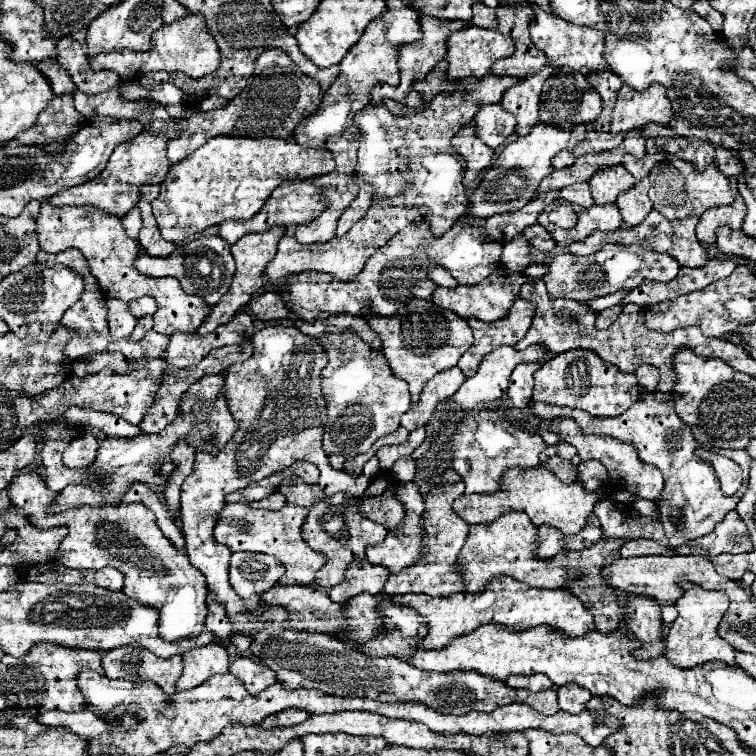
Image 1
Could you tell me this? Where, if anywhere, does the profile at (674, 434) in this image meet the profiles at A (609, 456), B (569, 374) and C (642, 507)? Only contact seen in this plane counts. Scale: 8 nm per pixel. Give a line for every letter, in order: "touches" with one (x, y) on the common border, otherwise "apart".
A: touches (619, 441)
B: touches (586, 411)
C: touches (657, 510)

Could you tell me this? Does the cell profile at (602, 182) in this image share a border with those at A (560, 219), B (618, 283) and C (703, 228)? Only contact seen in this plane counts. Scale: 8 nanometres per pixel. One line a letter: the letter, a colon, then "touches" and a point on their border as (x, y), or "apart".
A: apart
B: apart
C: apart

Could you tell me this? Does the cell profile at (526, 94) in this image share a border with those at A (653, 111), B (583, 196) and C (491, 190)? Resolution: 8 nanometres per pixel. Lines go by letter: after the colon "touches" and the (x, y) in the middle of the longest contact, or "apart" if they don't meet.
A: apart
B: apart
C: touches (528, 133)

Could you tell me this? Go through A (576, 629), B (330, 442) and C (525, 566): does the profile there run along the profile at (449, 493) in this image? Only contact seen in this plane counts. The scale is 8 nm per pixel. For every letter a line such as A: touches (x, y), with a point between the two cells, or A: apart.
A: touches (427, 593)
B: apart
C: touches (458, 555)

